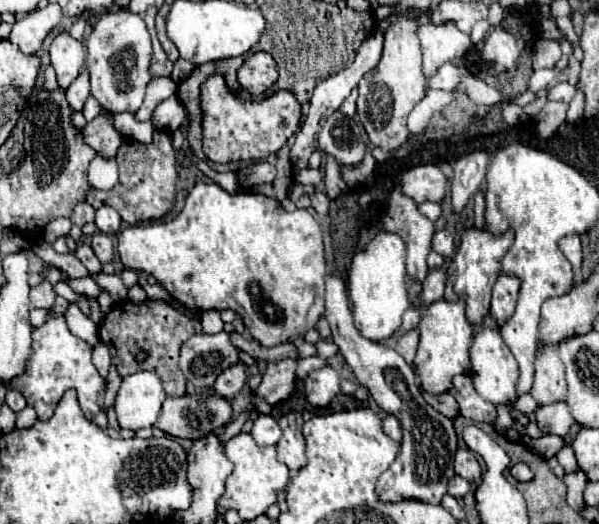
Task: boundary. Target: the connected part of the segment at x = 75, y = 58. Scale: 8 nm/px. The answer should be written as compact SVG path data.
M61 31L55 35L51 47L51 65L55 67L57 73L57 83L59 87L67 89L71 81L85 69L85 47L81 41L73 39L67 31Z

